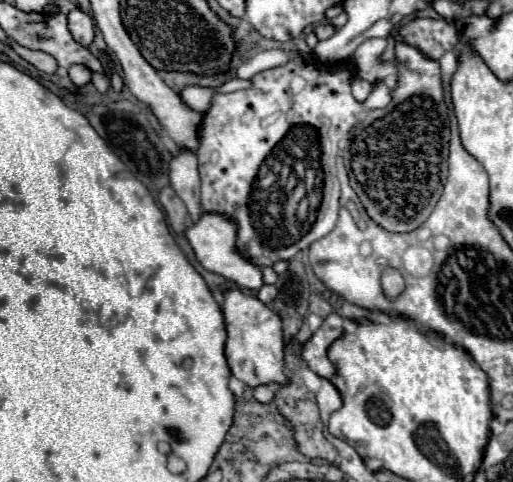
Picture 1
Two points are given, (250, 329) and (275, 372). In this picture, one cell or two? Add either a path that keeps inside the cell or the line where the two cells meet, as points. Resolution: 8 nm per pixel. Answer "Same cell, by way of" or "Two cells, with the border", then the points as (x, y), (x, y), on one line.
Same cell, by way of (263, 364)

